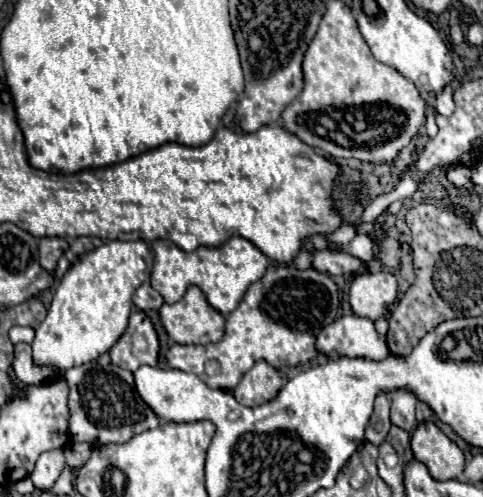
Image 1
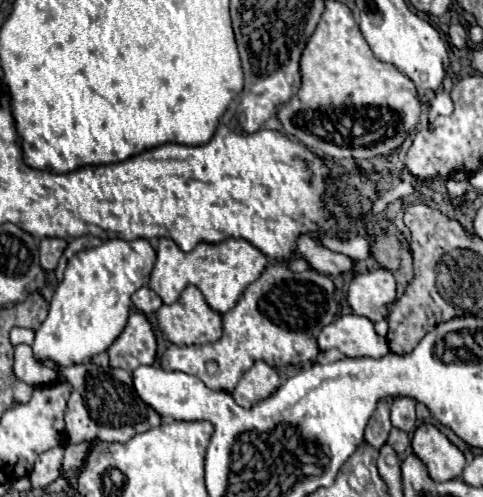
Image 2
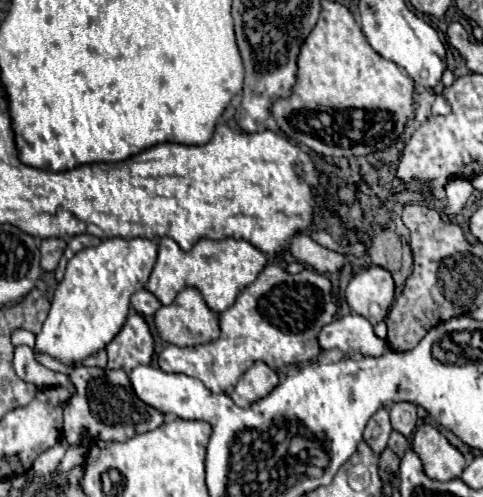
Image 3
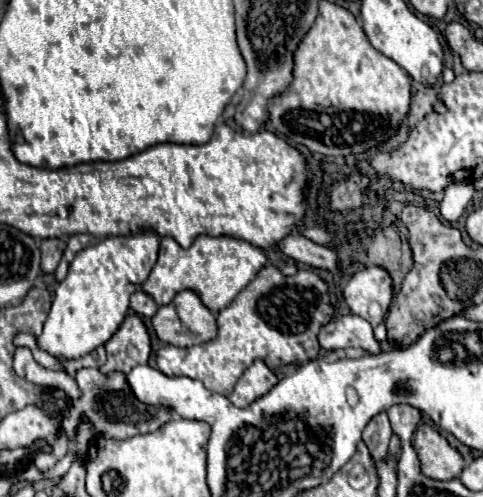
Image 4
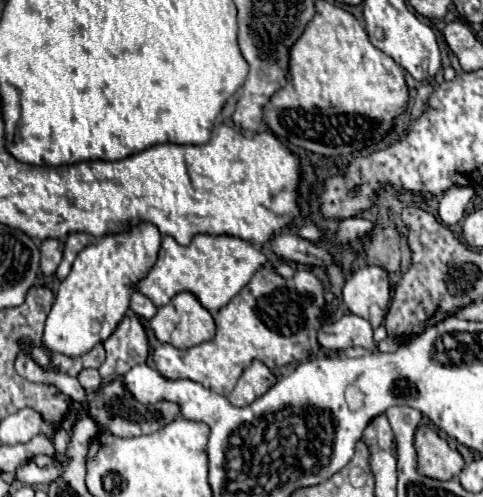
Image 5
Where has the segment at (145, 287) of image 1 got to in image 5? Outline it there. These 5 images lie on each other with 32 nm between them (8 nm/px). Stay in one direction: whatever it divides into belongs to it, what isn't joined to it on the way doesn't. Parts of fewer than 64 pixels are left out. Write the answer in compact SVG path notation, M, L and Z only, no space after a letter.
M134 292L134 294L132 294L132 298L130 298L130 308L132 308L134 314L138 314L138 316L142 316L142 318L146 318L146 320L150 320L150 318L156 314L154 302L152 302L148 296L140 294L140 292Z

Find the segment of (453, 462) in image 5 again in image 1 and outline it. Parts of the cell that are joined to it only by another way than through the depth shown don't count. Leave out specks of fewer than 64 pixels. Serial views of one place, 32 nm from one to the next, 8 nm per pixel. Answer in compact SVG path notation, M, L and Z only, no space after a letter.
M434 422L418 424L412 434L412 454L436 480L452 480L464 472L462 450Z

